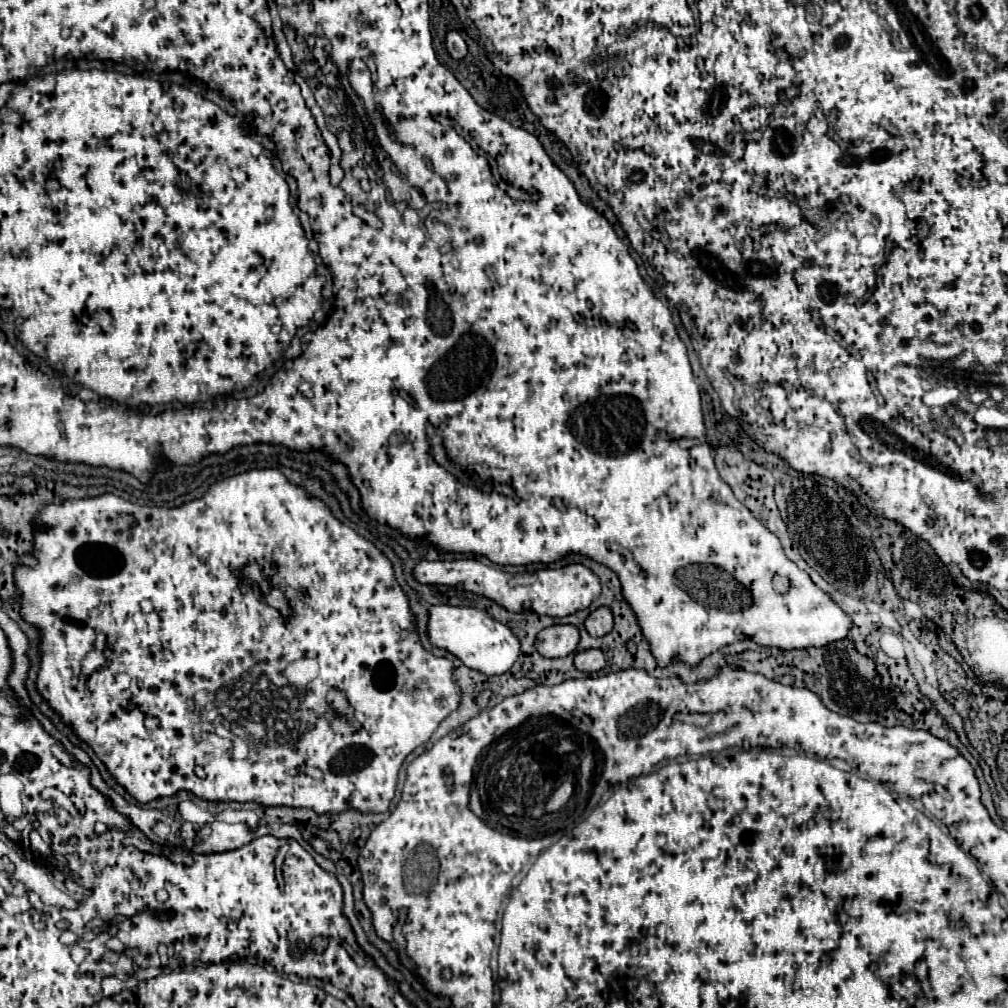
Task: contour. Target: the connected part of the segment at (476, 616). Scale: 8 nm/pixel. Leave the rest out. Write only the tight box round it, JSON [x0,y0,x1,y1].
[429,606,519,676]

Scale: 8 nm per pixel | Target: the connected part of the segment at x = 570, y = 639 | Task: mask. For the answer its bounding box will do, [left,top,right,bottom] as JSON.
[539,624,579,658]

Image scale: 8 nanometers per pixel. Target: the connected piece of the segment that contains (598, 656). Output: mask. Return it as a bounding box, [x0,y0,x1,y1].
[575,650,605,672]

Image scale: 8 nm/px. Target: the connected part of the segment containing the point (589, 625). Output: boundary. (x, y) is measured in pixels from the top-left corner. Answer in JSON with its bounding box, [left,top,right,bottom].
[585,606,613,636]

